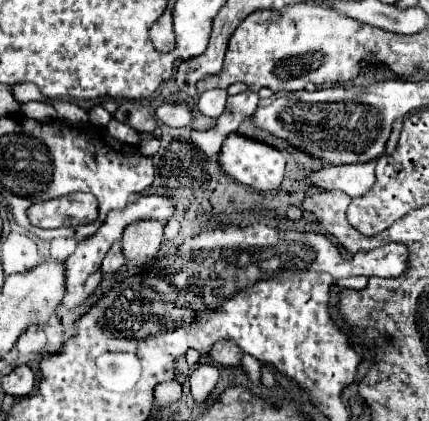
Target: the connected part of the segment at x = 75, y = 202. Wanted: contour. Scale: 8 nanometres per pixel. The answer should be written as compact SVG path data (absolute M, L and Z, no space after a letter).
M71 193L59 199L33 203L27 217L35 227L53 229L63 225L87 225L99 215L97 199L91 193Z

